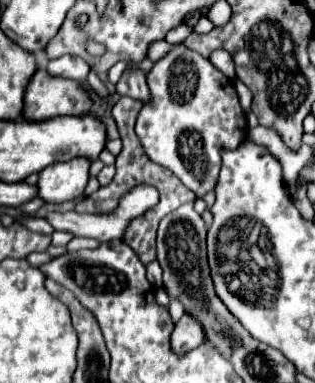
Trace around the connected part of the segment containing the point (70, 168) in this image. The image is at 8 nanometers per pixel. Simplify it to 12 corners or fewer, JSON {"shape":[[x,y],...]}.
{"shape":[[83,157],[39,173],[37,197],[65,203],[79,197],[89,179]]}

